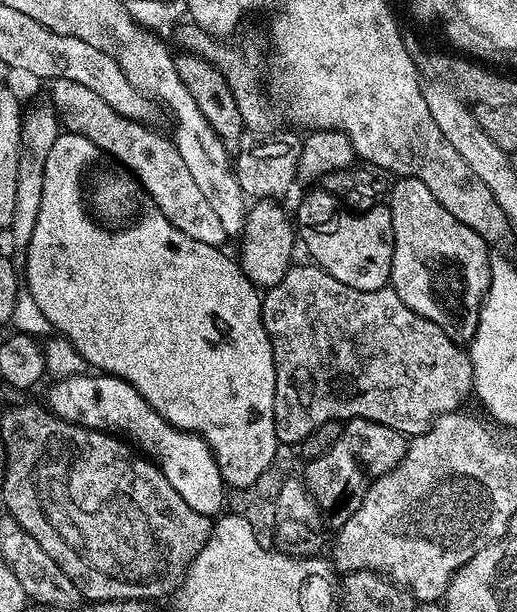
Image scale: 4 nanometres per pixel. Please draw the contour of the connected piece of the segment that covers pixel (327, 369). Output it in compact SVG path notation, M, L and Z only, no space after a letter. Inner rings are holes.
M293 265L277 281L277 285L266 288L262 296L263 301L263 324L267 334L271 337L271 348L275 358L275 432L279 438L280 444L297 445L317 425L325 425L325 421L338 419L346 421L349 419L368 419L381 425L389 425L393 429L402 431L408 437L419 435L422 431L428 431L435 420L440 419L442 415L449 415L460 410L459 407L467 398L473 395L475 386L475 364L471 361L471 356L460 344L453 343L451 338L445 334L440 327L433 325L425 317L413 313L405 301L390 286L382 287L376 291L362 291L353 289L349 285L341 285L337 277L333 277L328 271L323 270L318 265L311 267L299 267Z

